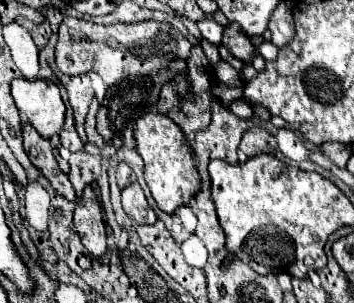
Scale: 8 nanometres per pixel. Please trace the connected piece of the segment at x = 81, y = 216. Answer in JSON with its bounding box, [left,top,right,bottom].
[74,186,106,258]

